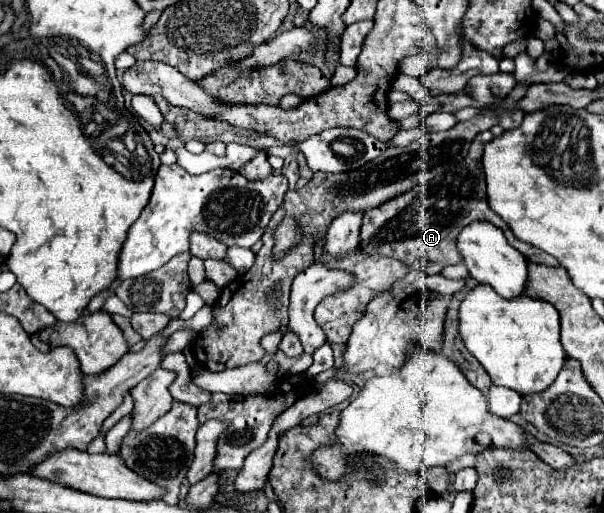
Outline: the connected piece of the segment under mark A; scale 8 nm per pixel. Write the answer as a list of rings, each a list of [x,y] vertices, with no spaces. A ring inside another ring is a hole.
[[[464,159],[458,163],[452,171],[444,171],[442,175],[436,175],[428,185],[416,185],[410,191],[386,201],[384,205],[370,209],[364,213],[362,229],[360,229],[360,249],[368,255],[388,255],[398,257],[410,265],[410,273],[406,279],[402,279],[396,289],[378,293],[378,297],[386,295],[388,299],[402,301],[406,297],[406,285],[412,279],[418,279],[420,275],[428,273],[440,273],[442,267],[460,263],[460,253],[456,249],[456,237],[472,221],[490,221],[496,227],[500,227],[512,247],[516,247],[528,261],[544,263],[544,265],[558,265],[556,257],[548,255],[546,251],[524,243],[514,237],[506,221],[496,215],[486,201],[486,183],[484,183],[484,171],[480,159]]]

